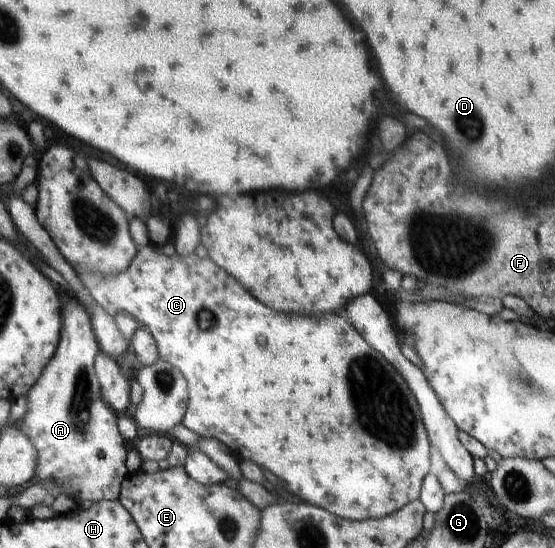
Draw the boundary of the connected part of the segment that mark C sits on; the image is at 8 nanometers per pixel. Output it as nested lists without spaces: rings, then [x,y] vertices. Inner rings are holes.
[[[148,244],[146,247],[138,247],[136,257],[132,259],[130,267],[118,275],[98,275],[98,273],[88,273],[88,271],[76,271],[80,277],[82,285],[90,292],[95,302],[100,307],[105,308],[111,316],[118,312],[126,312],[136,317],[140,323],[154,337],[158,347],[160,358],[168,363],[172,363],[176,369],[182,371],[189,390],[189,400],[187,401],[186,413],[182,420],[182,425],[202,435],[212,439],[217,439],[224,443],[236,459],[250,459],[262,469],[268,469],[274,473],[278,479],[290,485],[292,493],[302,497],[310,505],[318,505],[342,519],[366,520],[381,518],[398,511],[407,503],[416,501],[420,497],[422,482],[430,471],[430,439],[420,407],[412,395],[412,391],[406,387],[402,375],[390,367],[390,363],[374,351],[364,338],[356,331],[351,324],[347,323],[340,315],[332,313],[326,317],[304,317],[304,315],[286,315],[286,319],[280,319],[278,313],[270,311],[264,307],[260,301],[256,301],[232,275],[220,269],[212,259],[200,259],[194,252],[192,255],[164,255],[160,253],[160,247]]]

